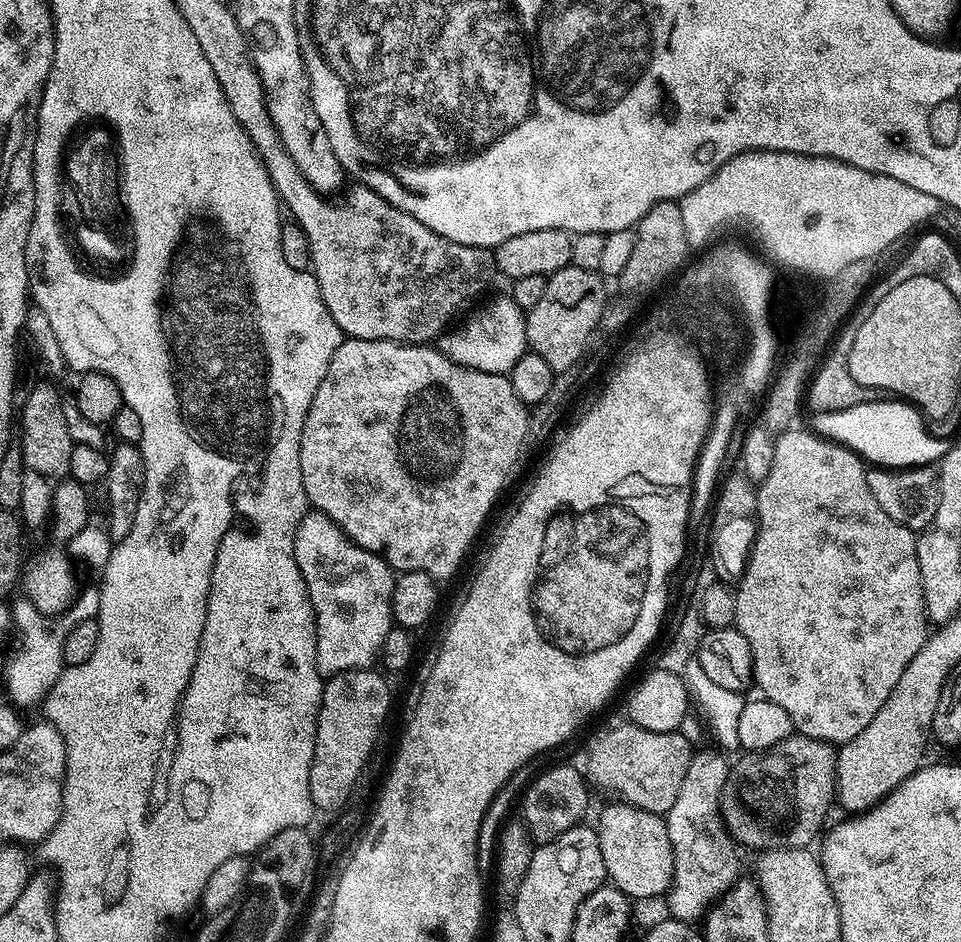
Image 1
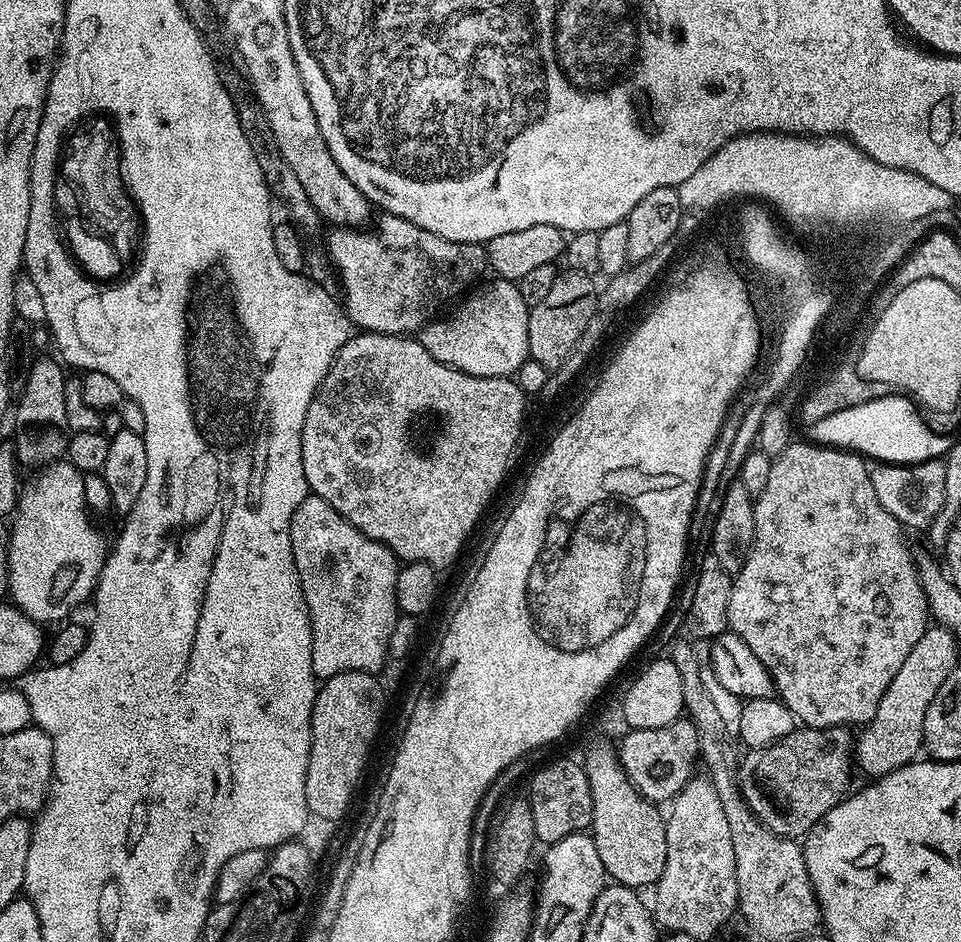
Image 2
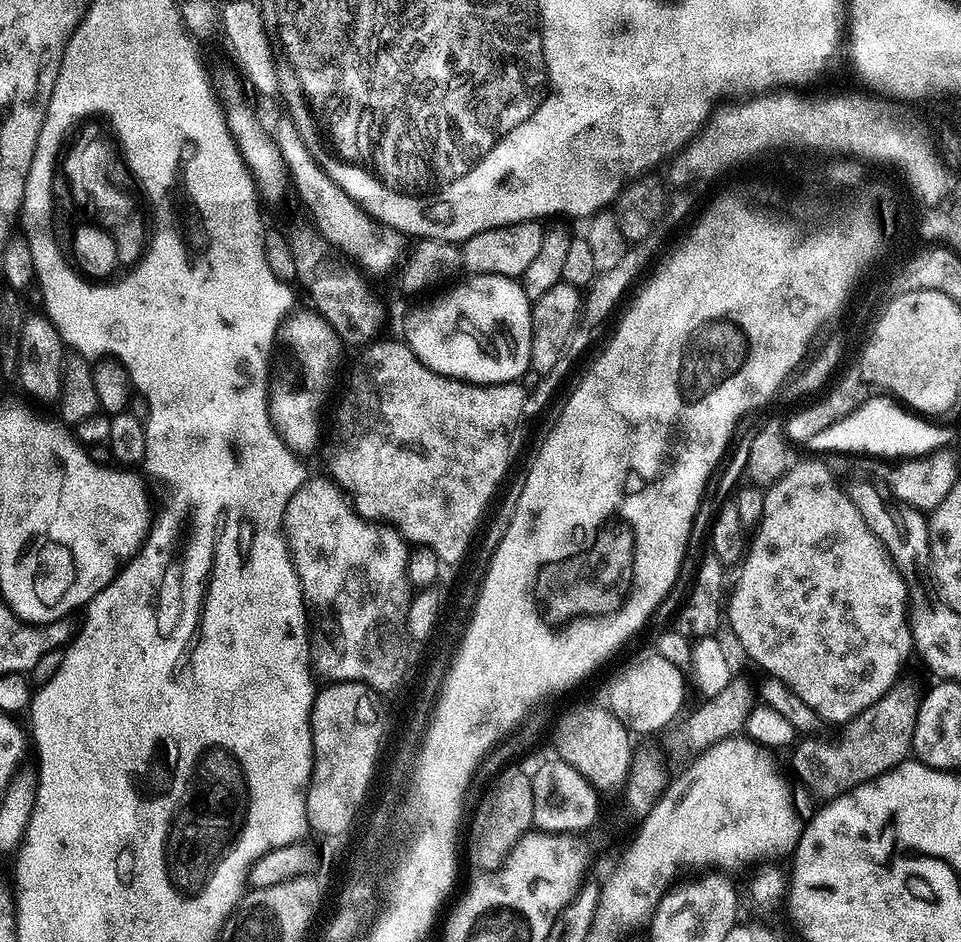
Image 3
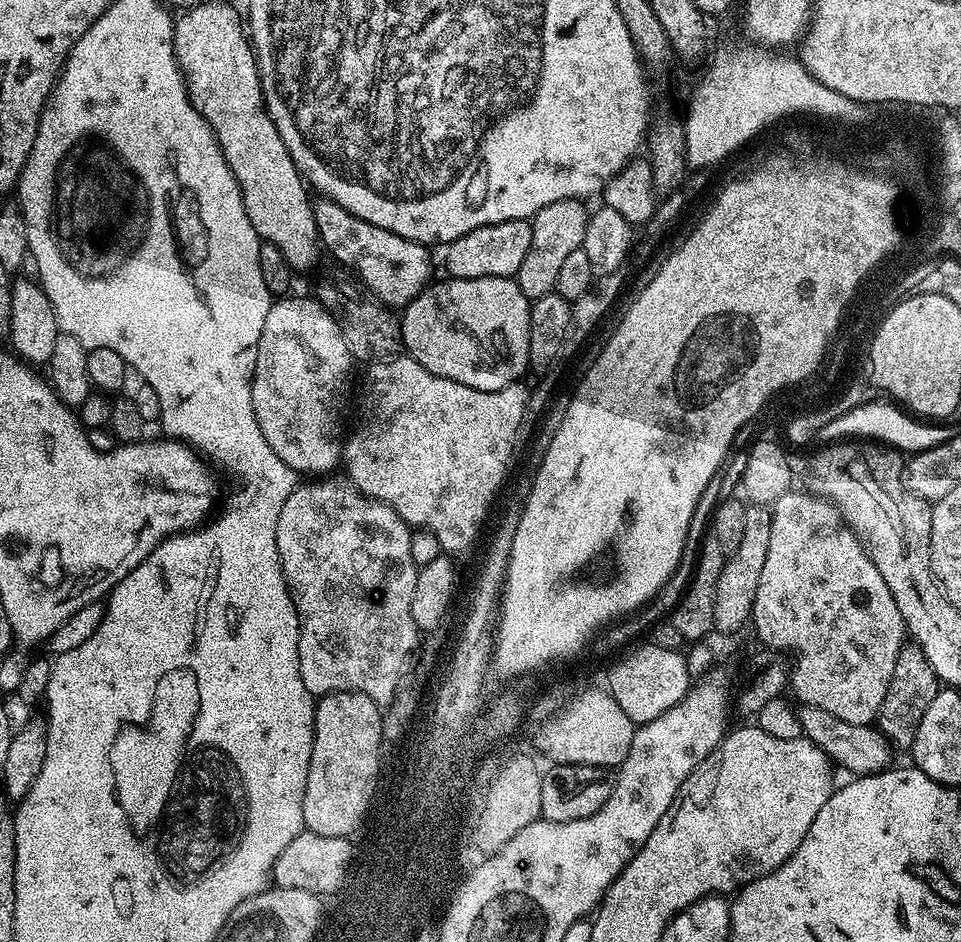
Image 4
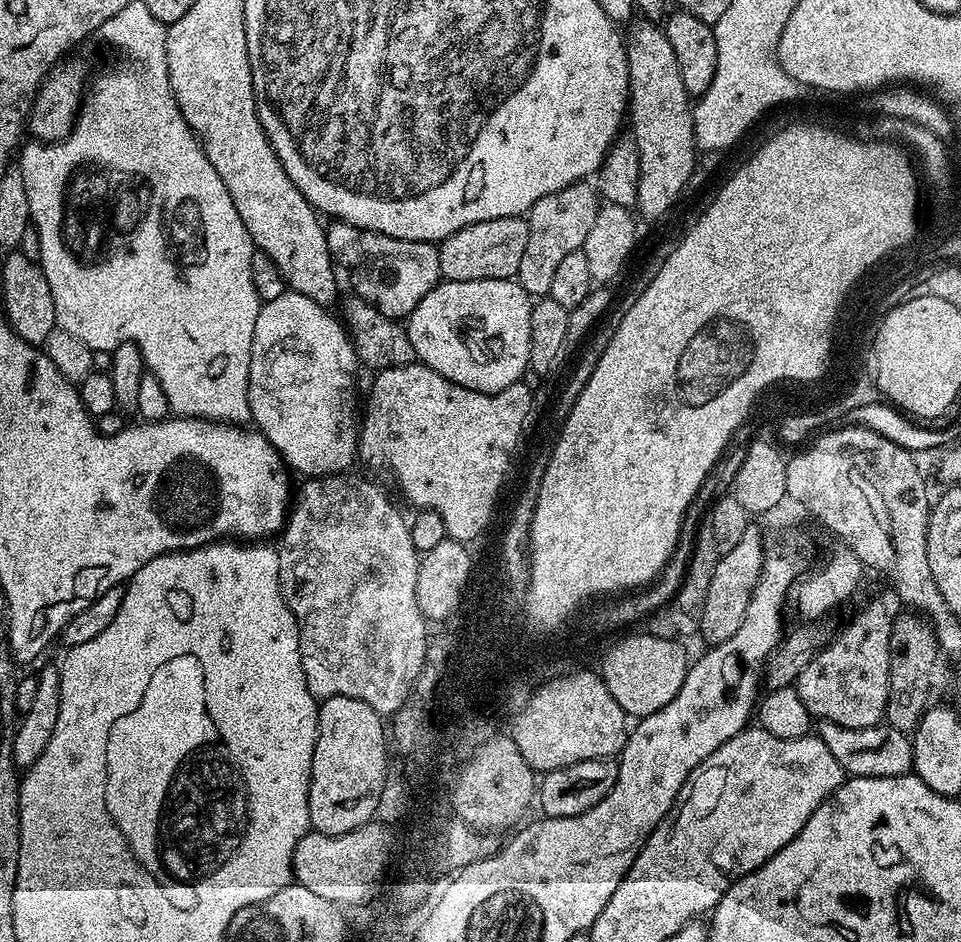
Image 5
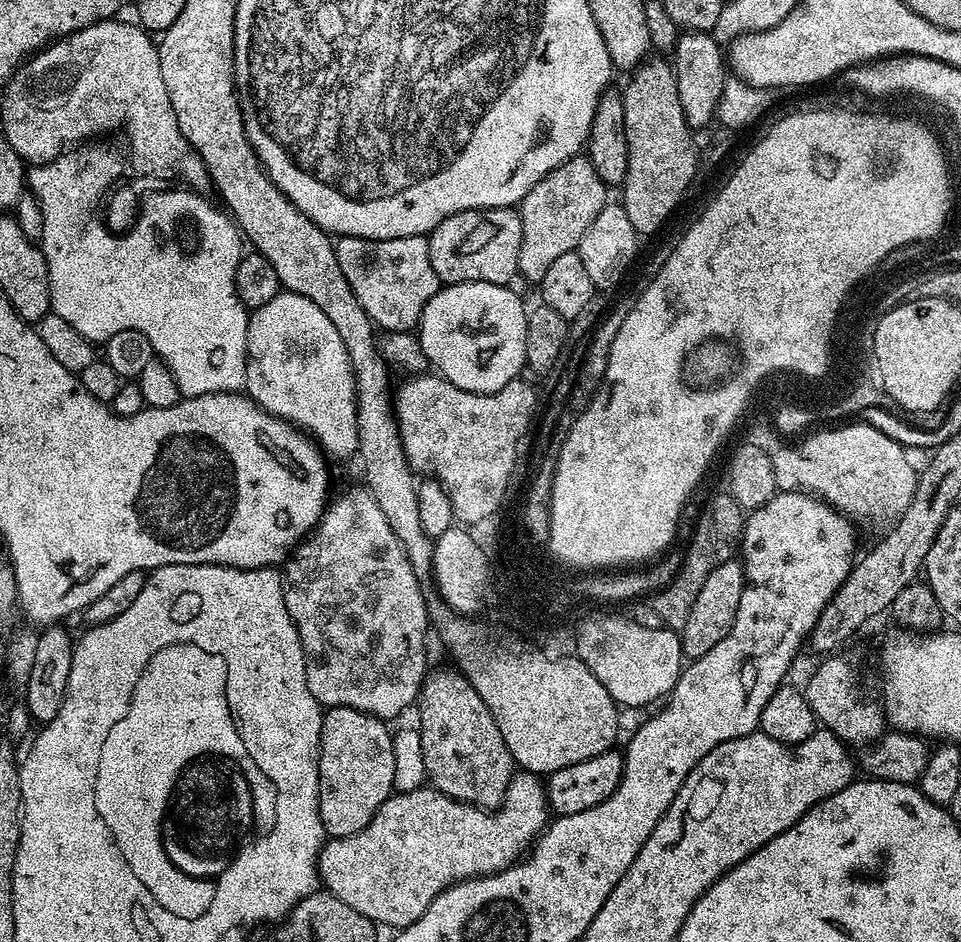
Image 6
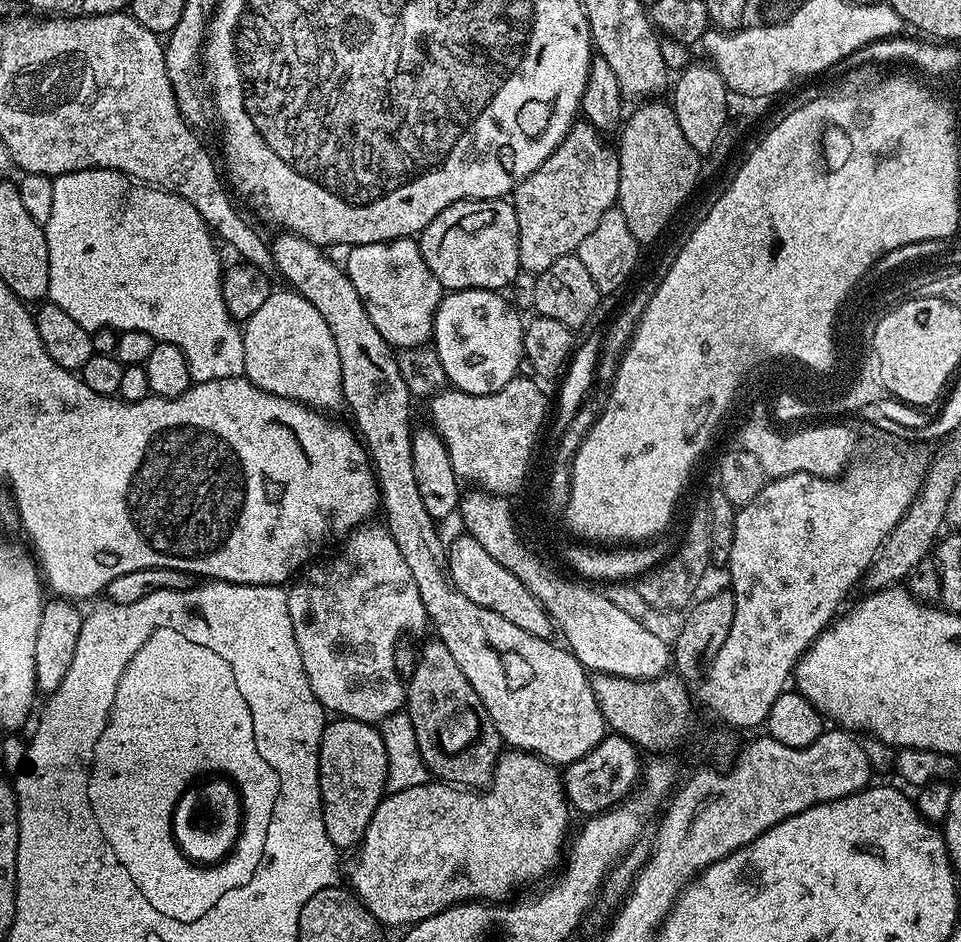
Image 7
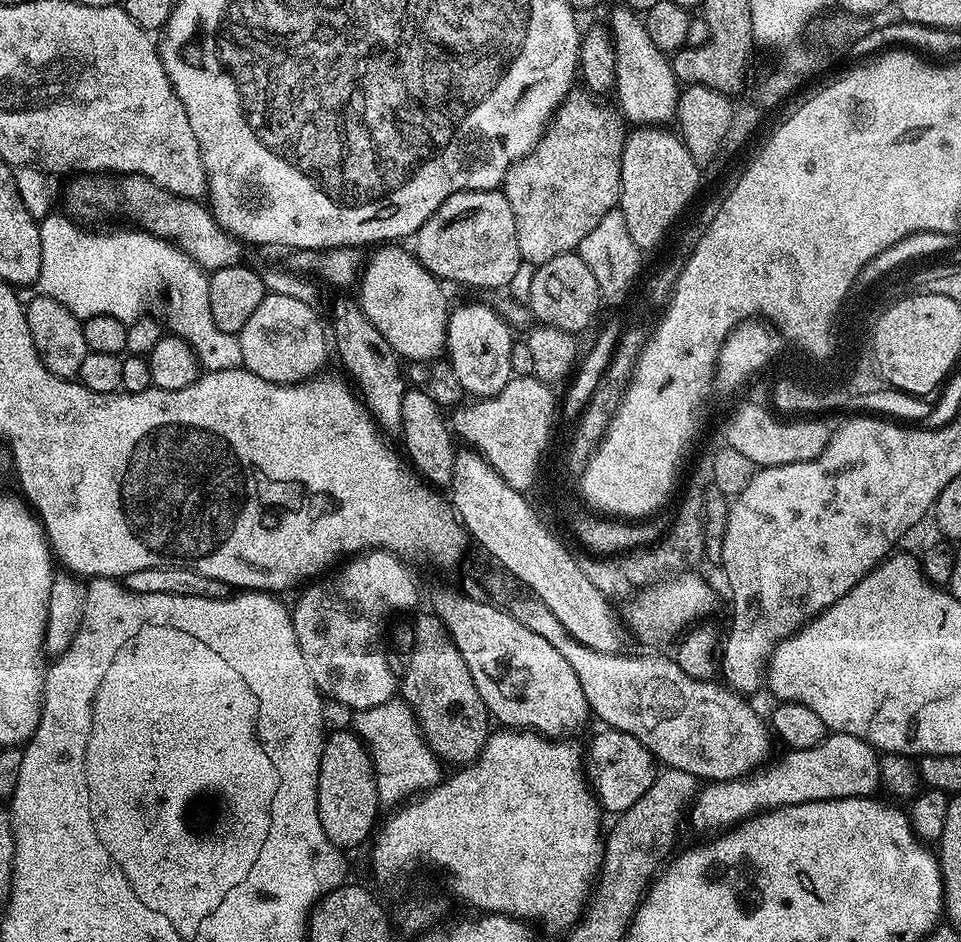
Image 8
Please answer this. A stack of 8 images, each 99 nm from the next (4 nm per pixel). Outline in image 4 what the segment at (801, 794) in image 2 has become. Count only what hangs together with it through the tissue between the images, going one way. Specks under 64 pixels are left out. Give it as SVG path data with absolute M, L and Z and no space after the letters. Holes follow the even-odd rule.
M905 646L898 654L898 662L894 662L894 678L890 678L886 698L882 698L882 706L874 721L875 727L893 749L911 749L918 734L918 725L922 722L922 714L926 714L926 709L930 707L930 702L934 702L941 687L941 680L922 650L917 646Z

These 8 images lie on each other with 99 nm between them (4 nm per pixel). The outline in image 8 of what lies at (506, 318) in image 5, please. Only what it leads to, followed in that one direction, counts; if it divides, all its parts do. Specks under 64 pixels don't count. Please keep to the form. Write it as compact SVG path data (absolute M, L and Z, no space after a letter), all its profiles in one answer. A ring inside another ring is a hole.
M468 304L451 311L445 344L448 361L452 365L465 393L486 399L502 392L512 378L511 346L514 336L511 328L491 306Z

